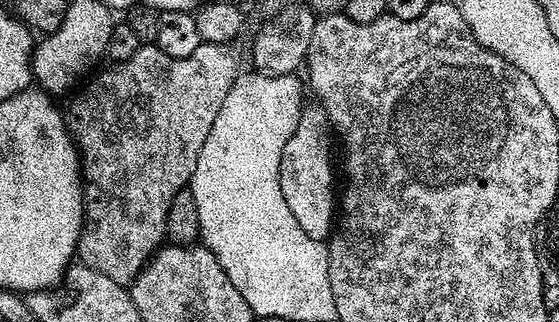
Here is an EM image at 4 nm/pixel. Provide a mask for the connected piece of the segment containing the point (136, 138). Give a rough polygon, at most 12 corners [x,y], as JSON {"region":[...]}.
{"region":[[145,43],[67,109],[80,264],[128,286],[166,240],[237,57]]}

